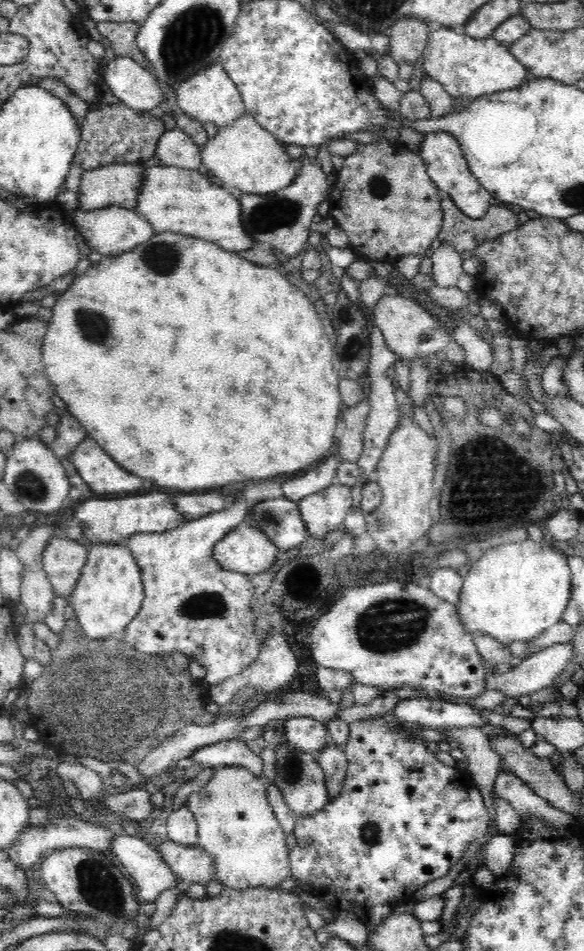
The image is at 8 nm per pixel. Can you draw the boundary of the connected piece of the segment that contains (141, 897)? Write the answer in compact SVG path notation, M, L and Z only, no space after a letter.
M132 834L116 835L109 846L107 855L116 857L116 860L134 878L138 889L140 889L137 894L138 900L146 910L150 910L156 897L160 896L160 892L164 892L168 888L178 888L184 892L187 890L186 884L173 874L172 869L165 864L163 858L158 854L156 845L140 836L133 836Z

